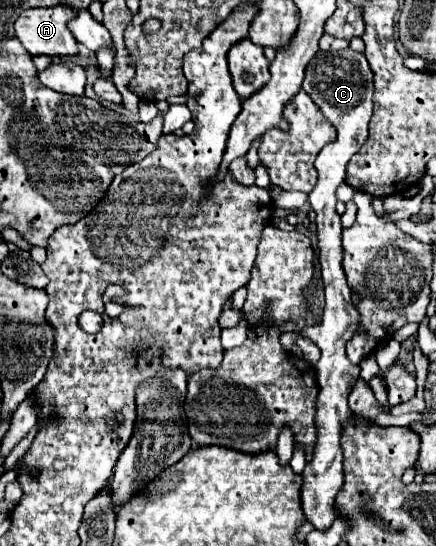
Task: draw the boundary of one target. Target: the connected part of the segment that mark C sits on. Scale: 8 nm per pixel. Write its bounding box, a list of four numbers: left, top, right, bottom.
[300,50,372,530]

